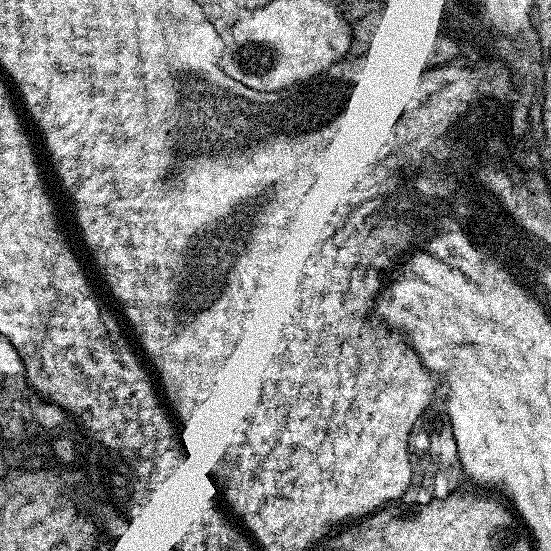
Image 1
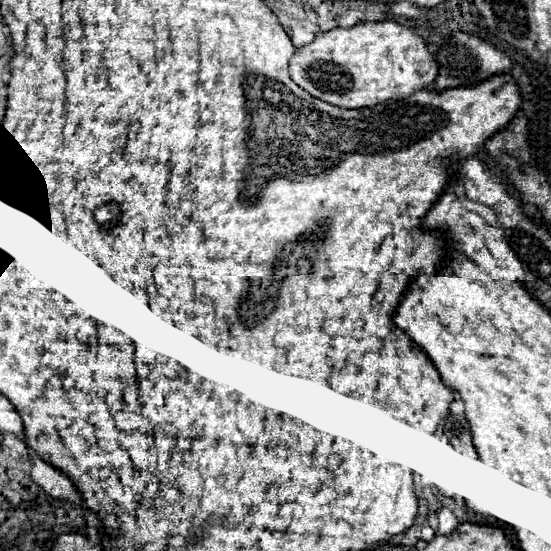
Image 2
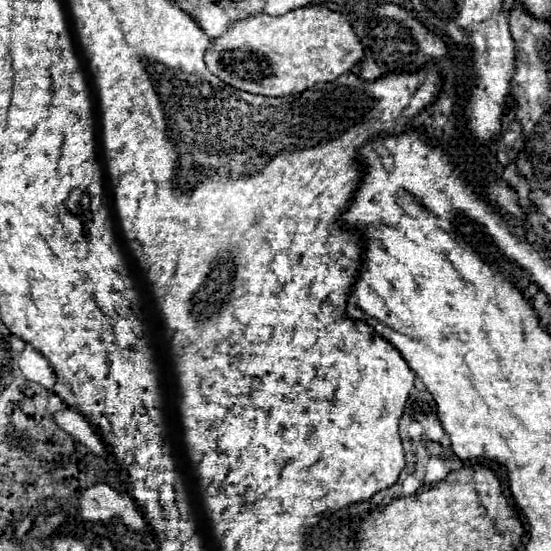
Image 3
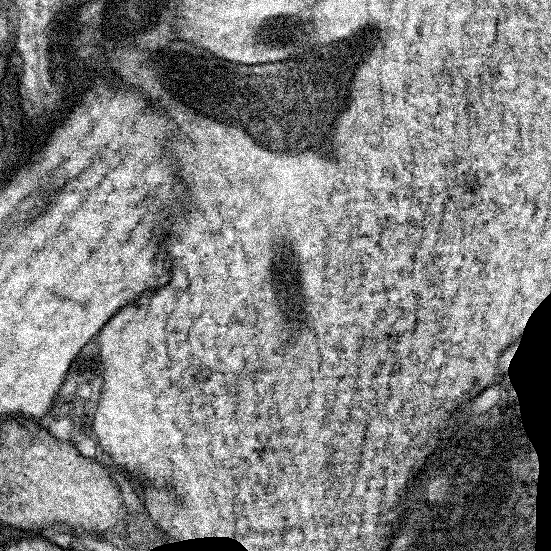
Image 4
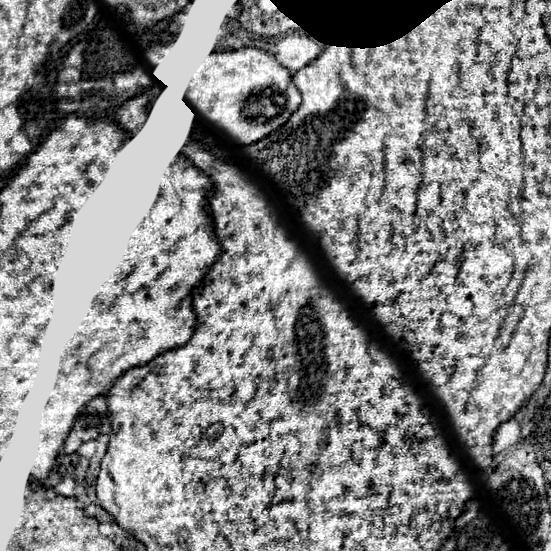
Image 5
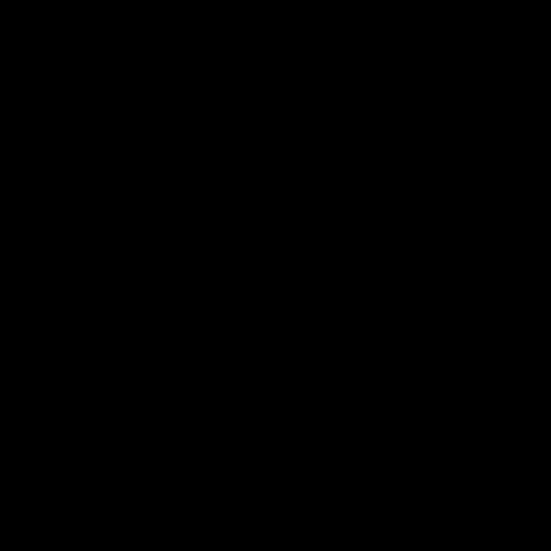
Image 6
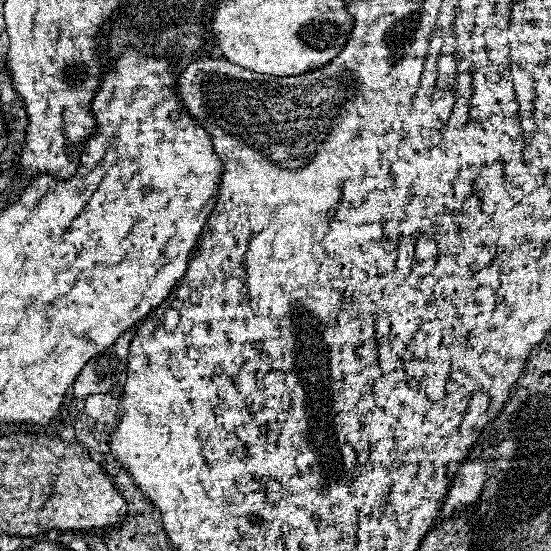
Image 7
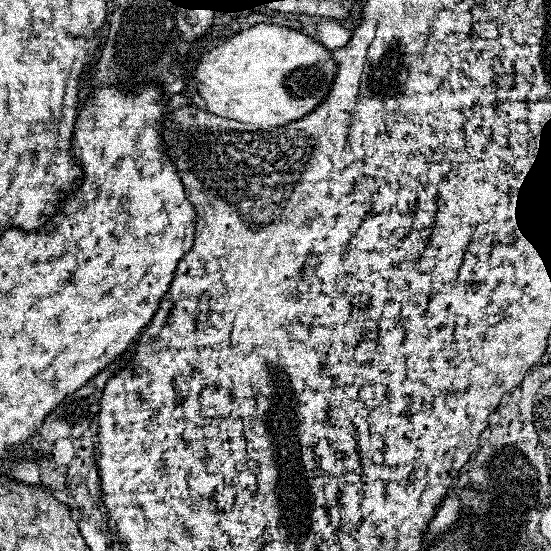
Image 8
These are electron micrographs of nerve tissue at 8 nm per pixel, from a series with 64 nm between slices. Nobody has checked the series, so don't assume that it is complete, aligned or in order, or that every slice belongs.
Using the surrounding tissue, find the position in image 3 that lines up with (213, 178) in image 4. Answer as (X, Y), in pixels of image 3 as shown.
(299, 211)

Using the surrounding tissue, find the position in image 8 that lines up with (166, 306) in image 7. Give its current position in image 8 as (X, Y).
(135, 353)

